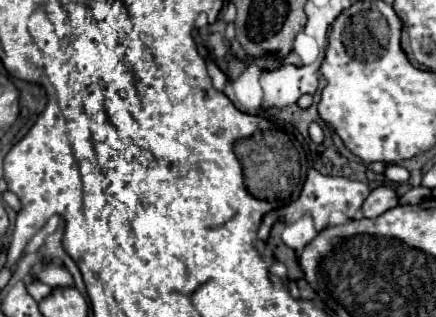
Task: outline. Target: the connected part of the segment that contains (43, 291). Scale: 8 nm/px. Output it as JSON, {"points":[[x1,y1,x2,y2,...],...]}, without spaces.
{"points":[[26,281,24,285,26,285,26,291,28,291,36,301,44,299,44,297,52,291,52,287,48,287,48,285,40,283,40,281]]}

